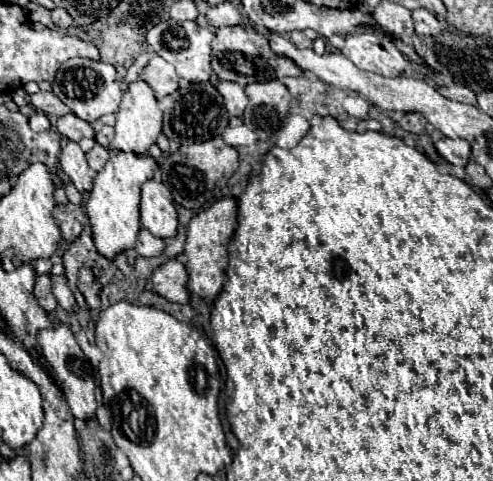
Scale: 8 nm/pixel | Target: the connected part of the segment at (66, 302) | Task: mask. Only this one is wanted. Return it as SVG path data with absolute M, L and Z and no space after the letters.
M59 275L59 277L51 277L51 281L53 281L53 287L51 287L51 291L53 291L53 295L55 295L55 299L57 299L57 303L63 307L63 309L67 309L67 311L71 311L73 309L73 305L75 305L75 297L73 297L73 291L69 289L69 285L67 285L67 279L63 277L63 275Z

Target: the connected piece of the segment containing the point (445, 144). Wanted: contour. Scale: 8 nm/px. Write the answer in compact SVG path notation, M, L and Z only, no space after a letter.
M441 139L435 143L435 149L445 161L459 167L465 167L471 157L471 145L465 139Z

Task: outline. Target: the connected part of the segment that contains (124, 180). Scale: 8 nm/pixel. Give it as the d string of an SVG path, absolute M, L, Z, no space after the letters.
M111 151L109 161L97 173L89 199L85 203L85 211L89 217L91 231L93 231L93 243L103 257L113 259L117 253L123 253L123 251L135 247L137 233L141 229L139 189L147 179L153 177L155 169L157 169L157 163L149 155Z

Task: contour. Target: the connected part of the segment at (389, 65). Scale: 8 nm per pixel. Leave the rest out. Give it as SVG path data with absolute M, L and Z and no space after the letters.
M369 31L347 35L341 53L351 59L359 69L373 71L383 77L397 77L407 67L405 57L389 39Z

